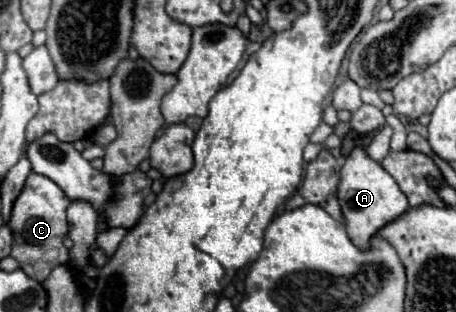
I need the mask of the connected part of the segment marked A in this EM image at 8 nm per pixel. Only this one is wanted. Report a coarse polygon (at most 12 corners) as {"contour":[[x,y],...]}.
{"contour":[[363,148],[337,196],[357,248],[409,210],[393,176]]}

